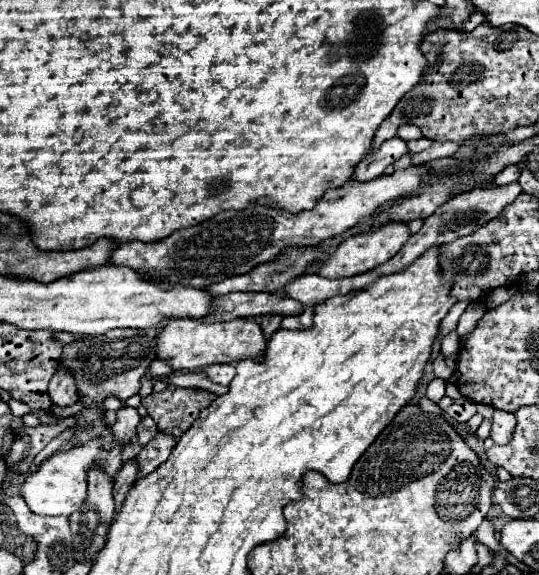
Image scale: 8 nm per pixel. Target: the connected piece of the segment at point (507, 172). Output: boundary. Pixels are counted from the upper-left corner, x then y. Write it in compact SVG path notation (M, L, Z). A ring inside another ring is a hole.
M510 165L496 175L494 183L497 186L503 186L512 182L516 182L518 181L520 174L521 169L519 169L516 165Z

